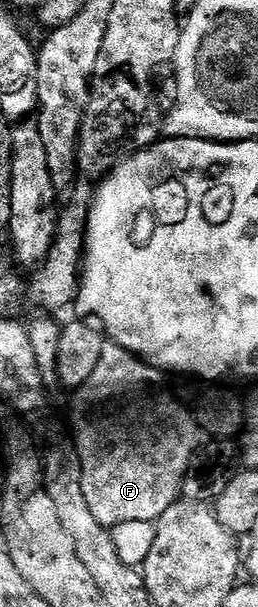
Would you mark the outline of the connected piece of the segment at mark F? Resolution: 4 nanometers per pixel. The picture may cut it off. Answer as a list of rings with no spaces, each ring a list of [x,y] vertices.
[[[107,344],[103,347],[103,355],[97,368],[93,374],[89,376],[89,380],[77,390],[75,398],[75,434],[73,433],[73,441],[77,451],[77,459],[79,458],[79,470],[83,475],[79,478],[78,493],[83,494],[85,504],[89,506],[89,512],[93,514],[93,520],[97,520],[97,524],[108,528],[117,524],[130,524],[133,520],[141,520],[142,522],[158,522],[161,515],[168,510],[174,502],[180,497],[181,487],[183,485],[183,477],[187,474],[188,467],[200,449],[201,431],[198,423],[190,413],[188,415],[182,410],[180,403],[176,401],[170,393],[167,394],[159,387],[158,378],[161,378],[160,371],[154,366],[147,365],[141,358],[135,357],[128,350],[122,350],[120,346]]]

